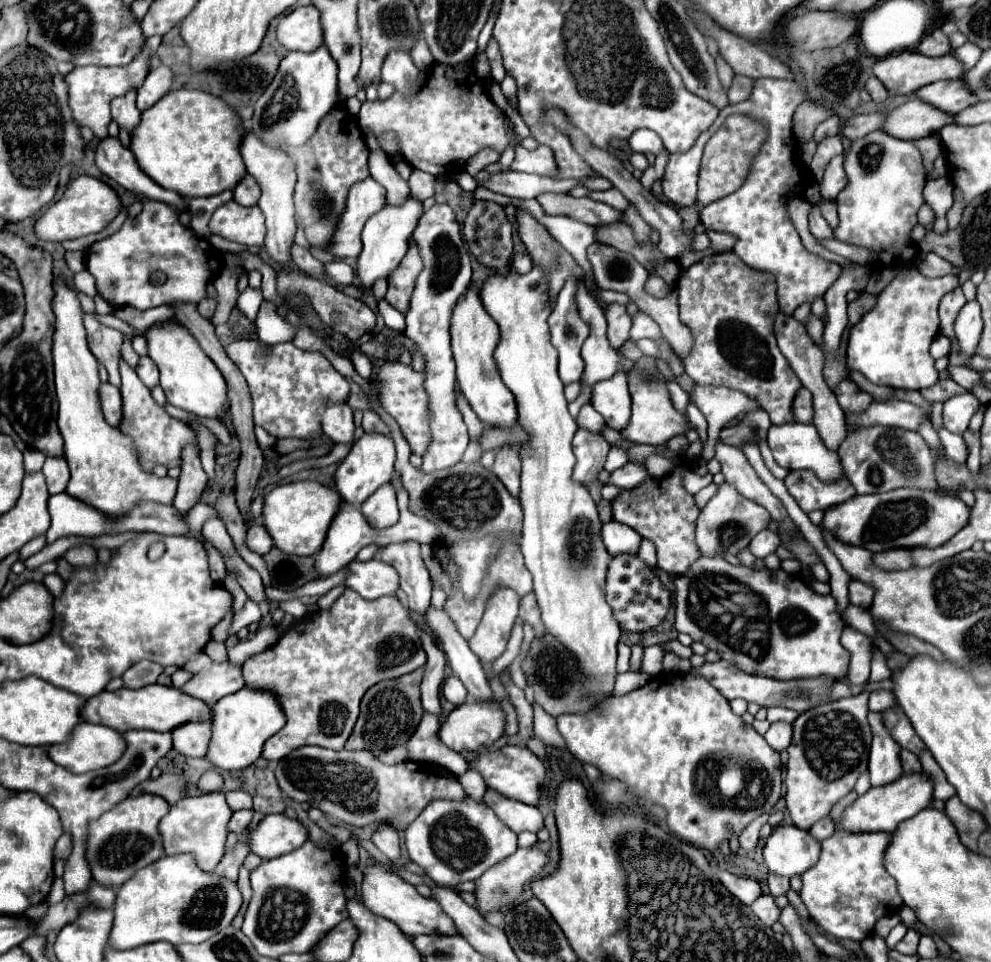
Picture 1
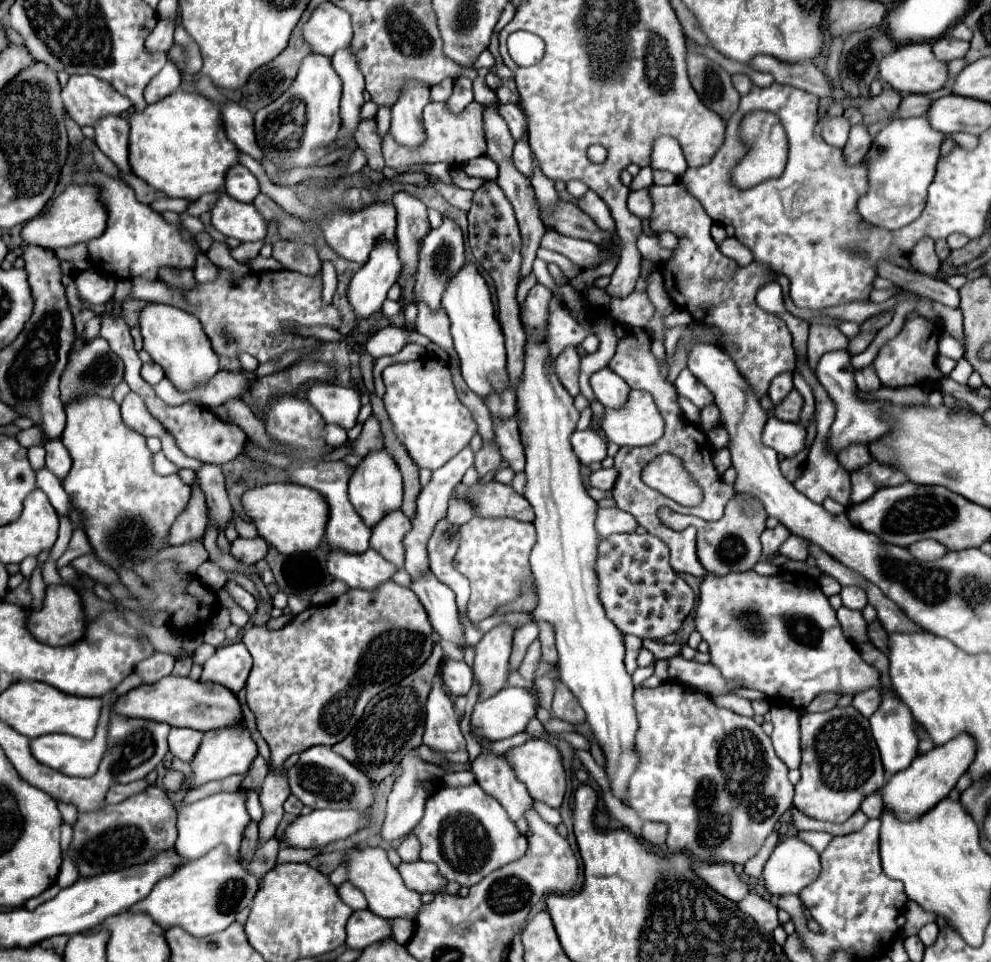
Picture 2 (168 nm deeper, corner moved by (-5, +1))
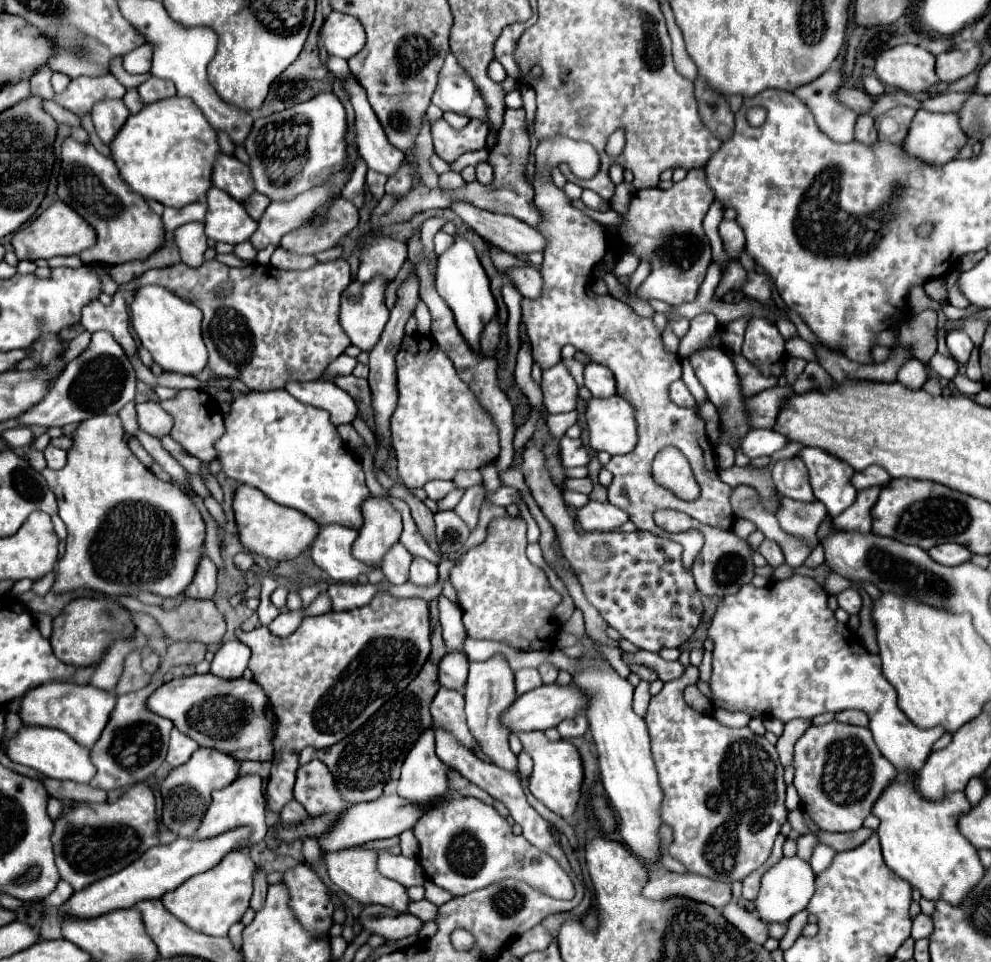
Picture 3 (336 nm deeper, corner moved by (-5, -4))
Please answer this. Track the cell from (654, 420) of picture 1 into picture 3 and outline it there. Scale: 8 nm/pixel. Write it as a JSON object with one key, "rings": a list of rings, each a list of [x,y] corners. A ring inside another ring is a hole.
{"rings":[[[624,397],[590,399],[586,421],[592,449],[624,455],[636,447],[636,409]]]}

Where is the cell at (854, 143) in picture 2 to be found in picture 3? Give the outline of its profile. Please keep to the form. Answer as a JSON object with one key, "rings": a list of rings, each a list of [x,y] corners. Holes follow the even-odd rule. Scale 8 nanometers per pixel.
{"rings":[[[858,117],[856,129],[854,129],[854,139],[864,143],[864,145],[874,145],[876,139],[876,129],[874,129],[874,119],[872,117]]]}

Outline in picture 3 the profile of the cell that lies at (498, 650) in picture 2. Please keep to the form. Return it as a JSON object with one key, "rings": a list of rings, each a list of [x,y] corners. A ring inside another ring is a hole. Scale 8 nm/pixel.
{"rings":[[[494,653],[486,661],[472,661],[468,683],[464,689],[464,697],[466,697],[468,729],[474,735],[474,739],[478,741],[482,755],[486,755],[500,769],[516,773],[516,755],[508,747],[508,729],[504,729],[500,725],[500,713],[516,699],[514,673],[508,665],[508,659],[502,653]]]}

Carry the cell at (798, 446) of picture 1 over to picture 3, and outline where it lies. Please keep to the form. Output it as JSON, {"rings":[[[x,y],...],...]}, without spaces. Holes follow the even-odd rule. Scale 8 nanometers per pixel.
{"rings":[[[752,429],[748,431],[748,437],[742,441],[742,451],[748,457],[764,457],[774,455],[776,451],[784,449],[788,445],[788,439],[784,439],[774,429]]]}

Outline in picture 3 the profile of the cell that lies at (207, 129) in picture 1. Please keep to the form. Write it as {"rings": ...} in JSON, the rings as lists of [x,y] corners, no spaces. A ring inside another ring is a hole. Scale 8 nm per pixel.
{"rings":[[[168,97],[144,105],[140,113],[130,115],[116,139],[110,143],[110,151],[120,175],[132,191],[140,193],[144,199],[156,199],[166,207],[180,207],[202,199],[212,187],[212,161],[216,153],[220,153],[220,145],[216,131],[188,97]]]}

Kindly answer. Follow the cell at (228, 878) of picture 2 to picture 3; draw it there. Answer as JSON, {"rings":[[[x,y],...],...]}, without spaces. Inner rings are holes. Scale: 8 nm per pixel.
{"rings":[[[246,851],[228,853],[228,857],[224,857],[224,861],[216,865],[216,869],[208,869],[208,873],[190,877],[172,893],[164,893],[160,901],[174,917],[178,917],[190,929],[204,935],[228,935],[228,929],[236,921],[240,921],[244,911],[250,907],[254,869],[256,865]]]}

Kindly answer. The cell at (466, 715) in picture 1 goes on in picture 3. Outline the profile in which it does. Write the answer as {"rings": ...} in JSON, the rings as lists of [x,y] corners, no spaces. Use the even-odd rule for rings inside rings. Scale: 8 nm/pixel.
{"rings":[[[556,683],[552,685],[540,685],[538,689],[532,689],[524,695],[518,695],[514,703],[500,715],[500,723],[510,733],[522,733],[522,731],[546,731],[550,727],[556,727],[564,717],[574,717],[584,709],[584,697],[576,687],[560,687]]]}

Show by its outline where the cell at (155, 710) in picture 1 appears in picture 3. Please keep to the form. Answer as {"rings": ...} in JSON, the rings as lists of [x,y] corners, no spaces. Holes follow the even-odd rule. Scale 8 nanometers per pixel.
{"rings":[[[192,675],[192,677],[180,677],[180,679],[172,679],[168,683],[162,683],[146,701],[146,709],[170,719],[176,729],[180,729],[184,735],[192,737],[200,747],[212,747],[218,749],[222,753],[232,755],[238,761],[272,761],[274,757],[274,749],[272,749],[272,731],[274,731],[274,721],[272,721],[272,713],[270,713],[270,703],[264,695],[264,691],[254,685],[254,681],[246,681],[246,679],[220,679],[216,675]]]}

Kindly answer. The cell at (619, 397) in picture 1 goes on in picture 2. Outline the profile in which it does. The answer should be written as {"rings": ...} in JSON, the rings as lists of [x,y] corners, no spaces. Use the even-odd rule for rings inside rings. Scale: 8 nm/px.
{"rings":[[[606,367],[594,373],[590,378],[590,385],[597,400],[600,400],[608,408],[618,408],[624,404],[630,392],[630,387]]]}

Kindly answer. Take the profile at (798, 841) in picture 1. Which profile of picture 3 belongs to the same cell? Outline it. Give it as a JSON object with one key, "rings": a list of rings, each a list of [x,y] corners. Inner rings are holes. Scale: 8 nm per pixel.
{"rings":[[[782,857],[782,861],[778,861],[762,875],[762,887],[756,897],[756,911],[760,919],[764,919],[766,923],[786,923],[794,913],[806,909],[816,889],[814,879],[816,875],[808,861],[800,857]]]}

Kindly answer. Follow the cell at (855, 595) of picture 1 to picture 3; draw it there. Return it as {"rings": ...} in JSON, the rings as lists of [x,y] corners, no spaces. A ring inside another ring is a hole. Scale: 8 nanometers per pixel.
{"rings":[[[846,589],[836,597],[838,597],[838,607],[842,607],[848,615],[858,615],[858,611],[862,609],[862,597],[854,589]]]}

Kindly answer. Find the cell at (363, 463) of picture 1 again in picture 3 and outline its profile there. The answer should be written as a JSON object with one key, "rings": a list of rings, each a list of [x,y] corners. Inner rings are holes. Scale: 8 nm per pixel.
{"rings":[[[370,495],[362,503],[364,525],[358,531],[358,539],[354,543],[354,557],[380,567],[384,553],[400,539],[402,533],[402,517],[388,501],[388,497]]]}

